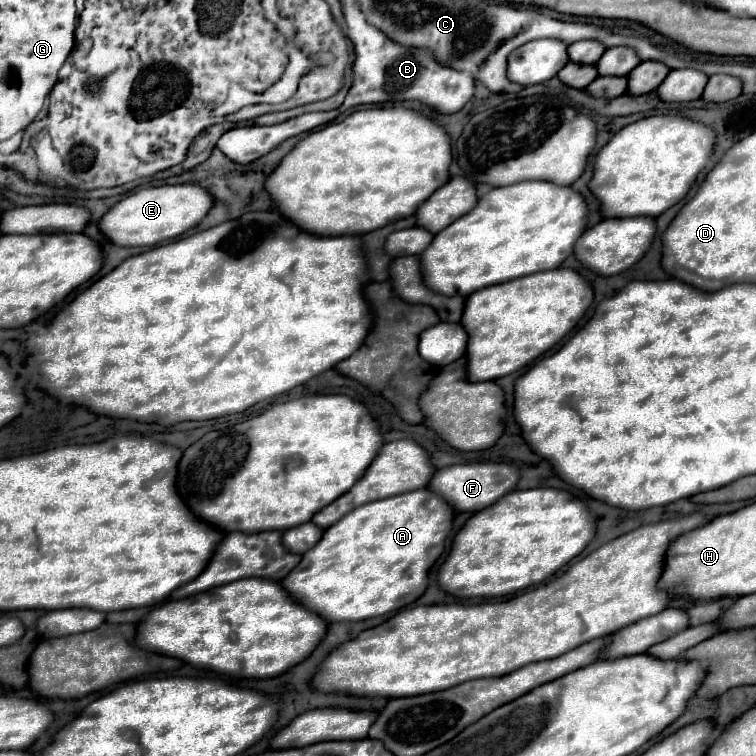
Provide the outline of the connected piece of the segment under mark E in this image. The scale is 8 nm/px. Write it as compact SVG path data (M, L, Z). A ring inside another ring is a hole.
M182 183L182 185L160 185L140 189L126 199L118 201L102 219L100 229L112 239L116 245L122 247L152 247L162 241L176 239L186 231L194 229L212 209L214 195L196 185L196 183Z

